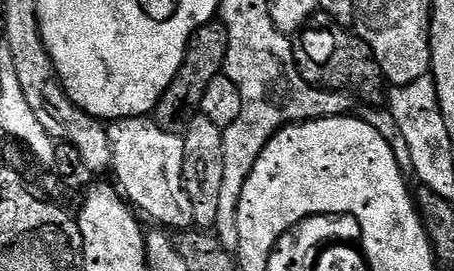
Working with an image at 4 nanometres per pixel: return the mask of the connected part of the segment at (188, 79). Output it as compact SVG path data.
M218 18L210 20L191 35L181 70L177 70L173 82L169 82L165 94L161 94L155 107L153 119L158 128L169 134L183 135L184 125L193 122L193 118L200 115L201 98L205 98L205 89L208 88L209 82L213 82L213 78L217 78L223 72L228 50L229 34L223 21Z

